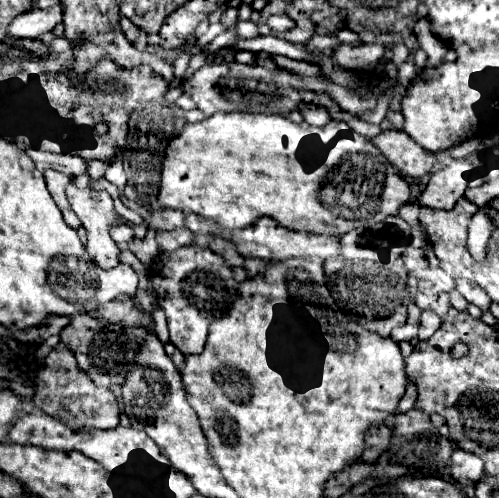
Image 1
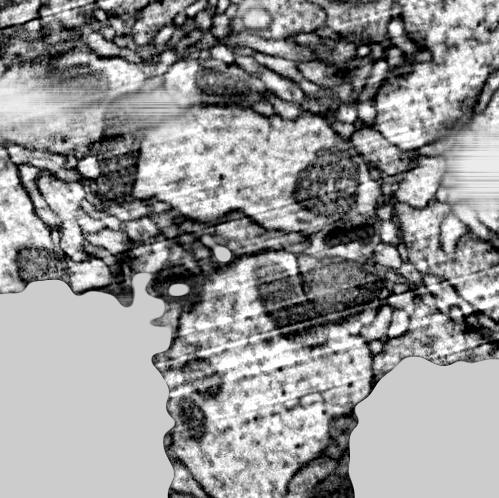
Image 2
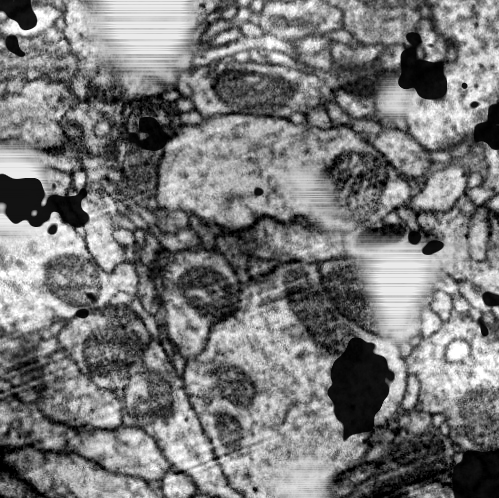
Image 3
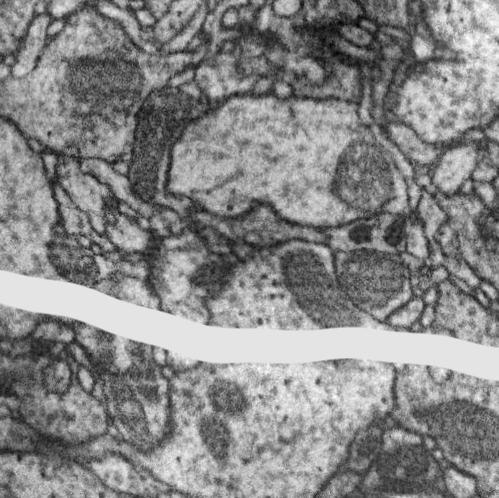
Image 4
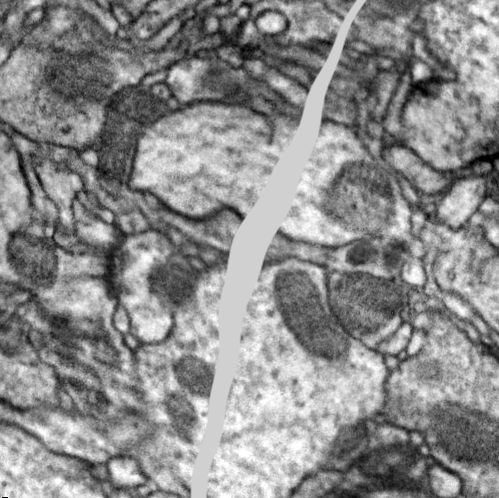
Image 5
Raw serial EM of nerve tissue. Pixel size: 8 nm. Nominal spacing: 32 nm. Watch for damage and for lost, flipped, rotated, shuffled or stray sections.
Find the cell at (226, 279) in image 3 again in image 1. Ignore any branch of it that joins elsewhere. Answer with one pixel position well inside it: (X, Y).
(195, 287)

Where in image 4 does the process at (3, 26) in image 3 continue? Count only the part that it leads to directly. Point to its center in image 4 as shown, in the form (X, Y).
(68, 0)

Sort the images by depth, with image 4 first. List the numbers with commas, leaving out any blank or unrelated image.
4, 5, 2, 1, 3

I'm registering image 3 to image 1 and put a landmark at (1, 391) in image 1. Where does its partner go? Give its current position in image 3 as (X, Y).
(1, 391)

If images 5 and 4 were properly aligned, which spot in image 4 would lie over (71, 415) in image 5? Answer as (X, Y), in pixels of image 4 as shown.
(123, 452)

